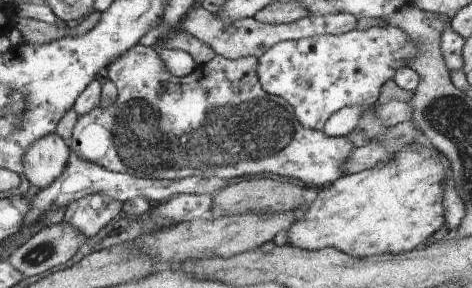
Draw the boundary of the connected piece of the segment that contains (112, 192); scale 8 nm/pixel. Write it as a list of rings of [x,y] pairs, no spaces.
[[[71,151],[70,158],[66,169],[59,178],[56,178],[50,186],[45,187],[43,190],[36,190],[34,194],[34,201],[32,201],[31,210],[28,211],[26,219],[24,219],[24,226],[34,225],[36,221],[42,219],[42,215],[60,209],[66,208],[72,201],[86,197],[86,195],[94,193],[102,193],[108,195],[112,199],[118,201],[130,201],[135,197],[142,197],[152,203],[164,203],[170,197],[180,194],[204,193],[204,195],[216,194],[220,189],[228,186],[231,179],[222,179],[222,177],[212,177],[212,179],[204,179],[204,177],[187,177],[175,180],[152,179],[146,177],[136,177],[135,175],[116,173],[104,169],[101,165],[86,161],[82,159],[77,153]]]

